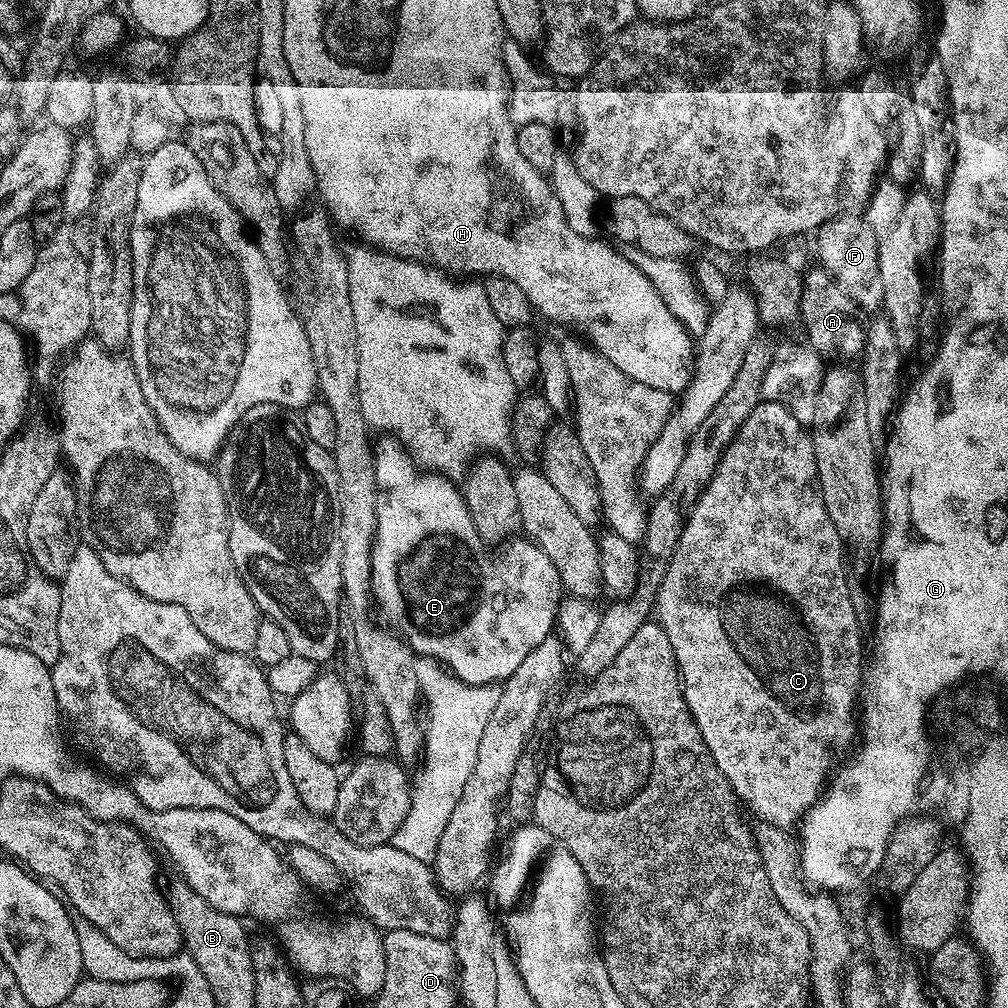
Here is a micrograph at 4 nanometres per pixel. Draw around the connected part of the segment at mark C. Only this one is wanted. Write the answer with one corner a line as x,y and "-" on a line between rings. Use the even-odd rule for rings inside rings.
764,400
746,418
732,444
725,450
716,473
697,498
696,505
684,524
682,538
678,538
674,554
663,565
660,589
654,605
658,623
666,630
666,638
670,638
676,664
680,667
680,684
684,688
686,706
718,770
722,770
737,800
749,813
752,811
757,816
757,821
788,830
796,819
797,823
807,816
808,810
815,806
825,791
826,781
830,776
828,767
832,764
831,744
848,744
855,736
857,739
858,697
861,695
860,663
863,660
865,663
866,652
860,649
862,622
854,614
854,606
848,593
849,583
846,575
846,549
838,538
838,530
834,530
833,522
830,522
830,517
826,514
826,506
823,505
819,490
818,467
809,429
798,418
794,418
794,414
786,406
776,404
773,400

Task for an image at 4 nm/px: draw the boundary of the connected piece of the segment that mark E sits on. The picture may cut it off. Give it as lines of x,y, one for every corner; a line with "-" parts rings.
395,438
379,439
374,446
374,455
376,458
376,545
372,547
371,595
375,603
377,600
384,607
385,614
396,623
395,631
403,637
417,657
440,661
453,676
457,676
467,684
490,684
507,680
510,674
514,674
514,670
518,670
518,666
522,666
526,654
530,654
530,650
534,650
534,646
538,646
547,636
553,635
557,627
562,603
562,585
554,562
550,562
544,551
531,540
516,538
503,549
505,552
492,564
492,556
488,553
491,552
489,545
485,544
478,534
468,513
461,489
455,483
434,472
421,470

